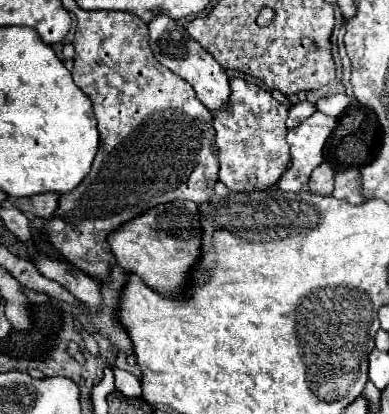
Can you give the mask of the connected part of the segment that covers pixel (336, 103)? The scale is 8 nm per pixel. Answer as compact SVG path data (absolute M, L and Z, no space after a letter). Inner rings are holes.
M333 94L333 96L317 100L315 104L317 104L319 112L325 112L331 118L341 118L355 104L355 100L347 94Z

